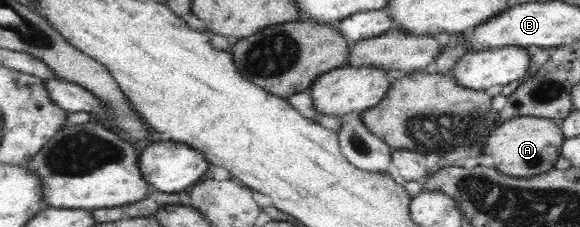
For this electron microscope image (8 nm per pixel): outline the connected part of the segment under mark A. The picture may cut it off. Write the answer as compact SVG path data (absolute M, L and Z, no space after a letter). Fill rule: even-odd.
M513 117L490 132L482 152L492 159L492 167L502 174L514 178L535 177L555 168L555 162L561 156L560 149L564 139L562 128L551 119Z

